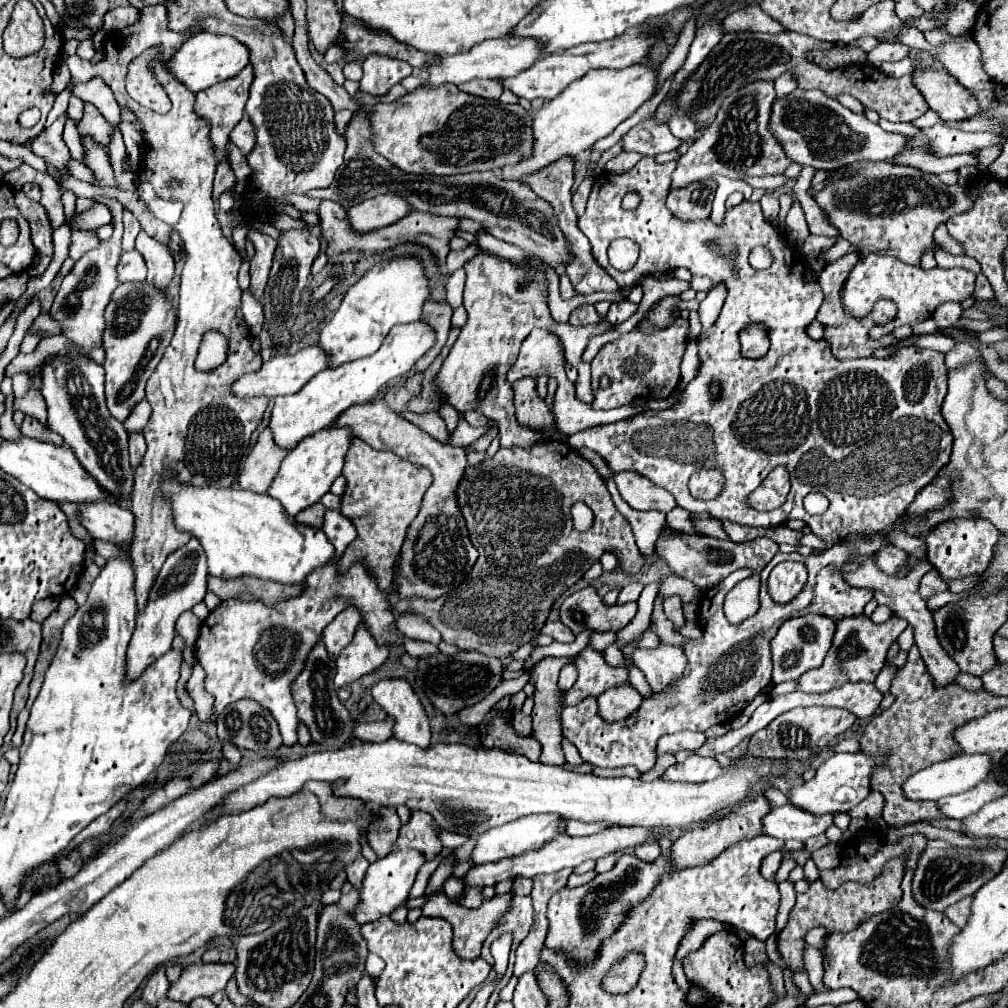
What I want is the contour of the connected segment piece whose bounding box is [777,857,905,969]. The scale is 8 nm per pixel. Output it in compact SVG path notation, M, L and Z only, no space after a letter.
M903 857L894 859L894 875L877 875L873 883L847 881L837 891L827 891L821 885L821 881L817 881L805 893L797 895L797 903L789 913L789 921L777 936L778 950L784 961L787 961L793 969L803 969L803 945L805 945L803 937L811 927L823 925L827 931L843 931L843 933L853 931L871 915L887 911L895 903L899 903L903 895L899 885L904 875L904 863Z

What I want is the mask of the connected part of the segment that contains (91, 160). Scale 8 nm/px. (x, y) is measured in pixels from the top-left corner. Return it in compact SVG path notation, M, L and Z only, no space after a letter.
M83 137L81 139L85 155L83 155L83 163L91 169L95 181L93 185L97 187L115 187L115 173L113 167L109 163L109 151L105 147L99 147L99 143L95 143L91 137Z

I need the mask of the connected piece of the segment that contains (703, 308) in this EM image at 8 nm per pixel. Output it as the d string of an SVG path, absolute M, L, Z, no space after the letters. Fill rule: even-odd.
M717 285L717 287L713 287L713 291L709 291L705 301L699 305L697 313L699 313L699 319L701 319L701 335L705 335L715 325L719 311L723 307L723 301L725 301L725 293L727 293L725 287Z

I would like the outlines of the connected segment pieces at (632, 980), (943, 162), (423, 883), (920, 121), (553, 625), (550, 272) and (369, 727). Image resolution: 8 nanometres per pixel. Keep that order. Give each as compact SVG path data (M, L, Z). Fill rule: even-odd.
M630 952L625 959L615 964L603 979L604 991L611 994L626 993L638 982L645 966L645 960L640 953Z
M911 149L911 151L903 151L895 163L905 163L911 167L919 167L925 169L929 173L941 175L945 171L957 171L963 165L977 165L977 157L973 153L963 153L963 155L949 155L949 157L937 157L933 153L929 153L927 149Z
M438 855L435 859L424 863L424 865L420 868L413 887L409 892L409 898L417 898L424 895L429 879L441 863L442 859L443 855Z
M929 109L924 115L912 121L912 124L920 129L923 129L925 127L935 125L935 123L937 123L939 120L940 118L937 113L935 113L935 111L932 109Z
M549 621L549 623L543 627L541 633L552 636L555 641L561 641L561 643L571 643L571 641L575 641L575 635L571 633L571 629L565 627L561 621Z
M540 262L539 268L544 270L547 283L549 283L549 287L547 287L547 293L549 293L547 303L549 303L551 317L555 319L555 323L565 323L569 319L569 313L575 307L583 305L583 303L597 303L597 301L603 301L603 299L611 299L611 301L615 299L615 295L609 295L609 293L591 293L591 295L585 295L585 297L573 297L573 299L565 301L559 295L559 277L557 277L555 269L545 262Z
M387 717L379 723L357 723L355 735L365 743L383 743L393 735L393 718Z

